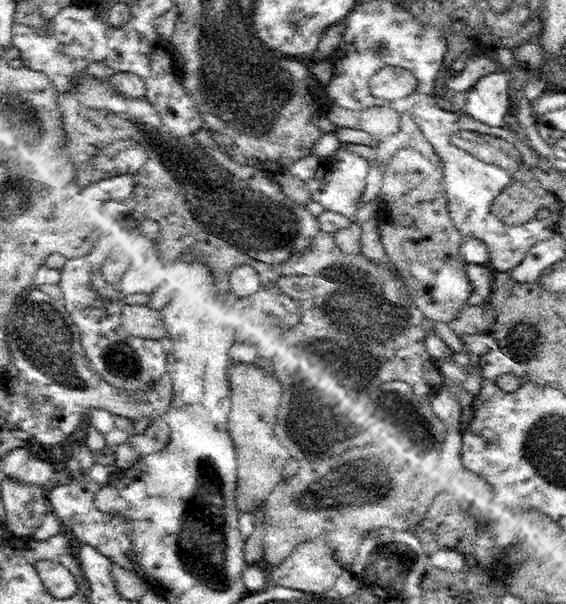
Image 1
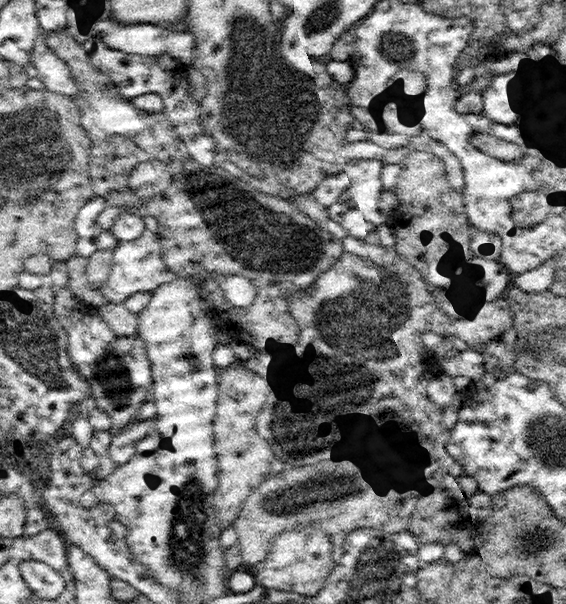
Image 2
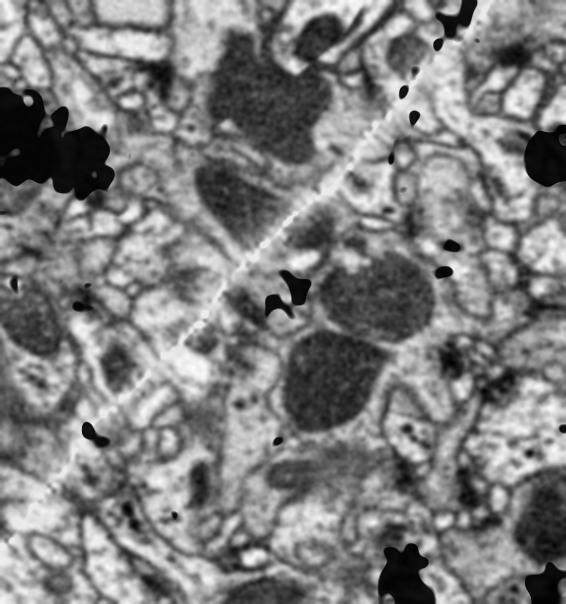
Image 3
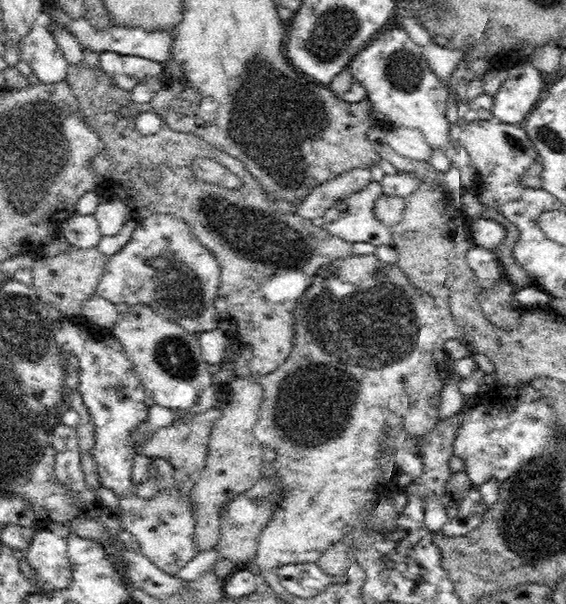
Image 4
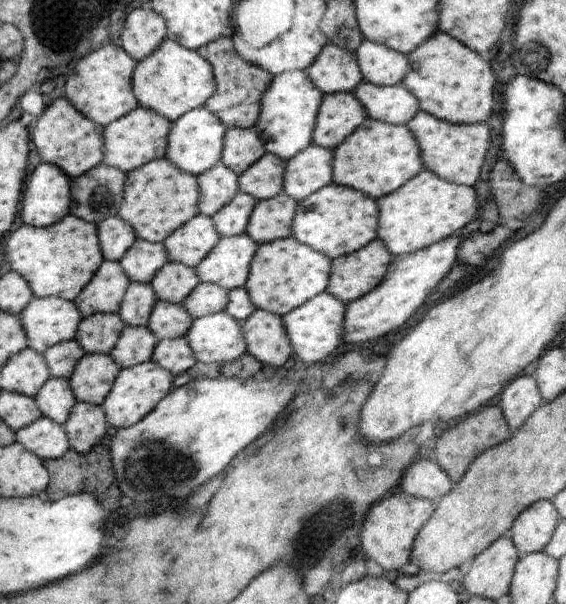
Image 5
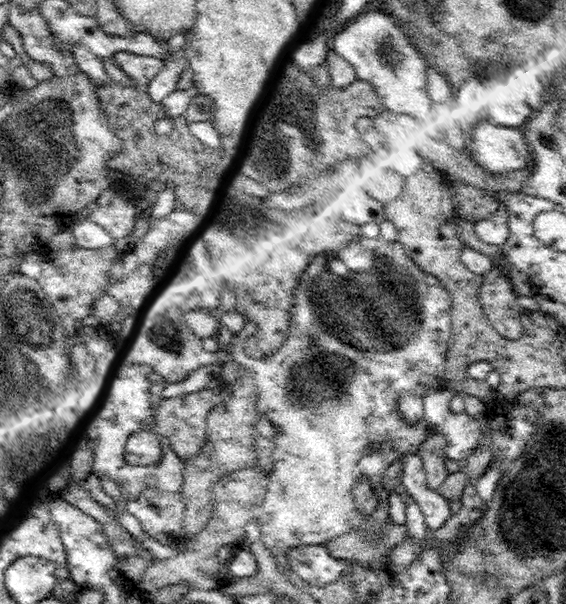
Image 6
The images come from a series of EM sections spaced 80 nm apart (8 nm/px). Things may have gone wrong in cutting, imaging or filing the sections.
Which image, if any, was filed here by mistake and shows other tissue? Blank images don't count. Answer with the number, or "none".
5

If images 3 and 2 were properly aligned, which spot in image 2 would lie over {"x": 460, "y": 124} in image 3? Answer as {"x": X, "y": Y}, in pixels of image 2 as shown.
{"x": 443, "y": 126}

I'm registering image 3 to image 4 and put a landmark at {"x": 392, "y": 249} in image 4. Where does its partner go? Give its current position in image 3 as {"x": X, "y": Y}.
{"x": 409, "y": 224}

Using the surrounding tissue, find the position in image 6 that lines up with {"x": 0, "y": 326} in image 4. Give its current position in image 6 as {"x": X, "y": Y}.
{"x": 8, "y": 325}

